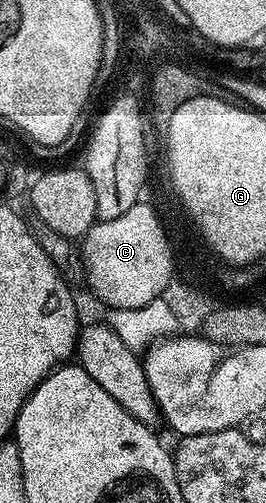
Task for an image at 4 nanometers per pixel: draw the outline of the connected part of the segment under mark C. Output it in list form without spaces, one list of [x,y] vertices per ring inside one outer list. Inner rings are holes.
[[[141,200],[130,208],[130,212],[122,212],[117,218],[106,218],[97,221],[96,225],[82,239],[82,270],[88,274],[88,282],[92,290],[105,302],[105,307],[142,308],[142,304],[150,304],[150,300],[161,297],[166,287],[174,281],[172,274],[172,246],[168,243],[168,234],[156,215],[152,206]]]

